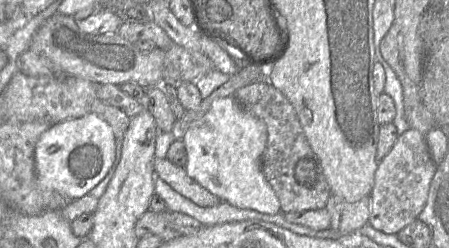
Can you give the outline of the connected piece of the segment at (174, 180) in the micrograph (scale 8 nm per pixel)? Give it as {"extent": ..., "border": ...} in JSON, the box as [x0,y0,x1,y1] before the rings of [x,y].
{"extent":[153,158,222,207],"border":[[[155,158],[153,166],[155,173],[162,180],[195,204],[210,207],[222,202],[217,196],[189,177],[185,167],[175,165],[166,158]]]}

